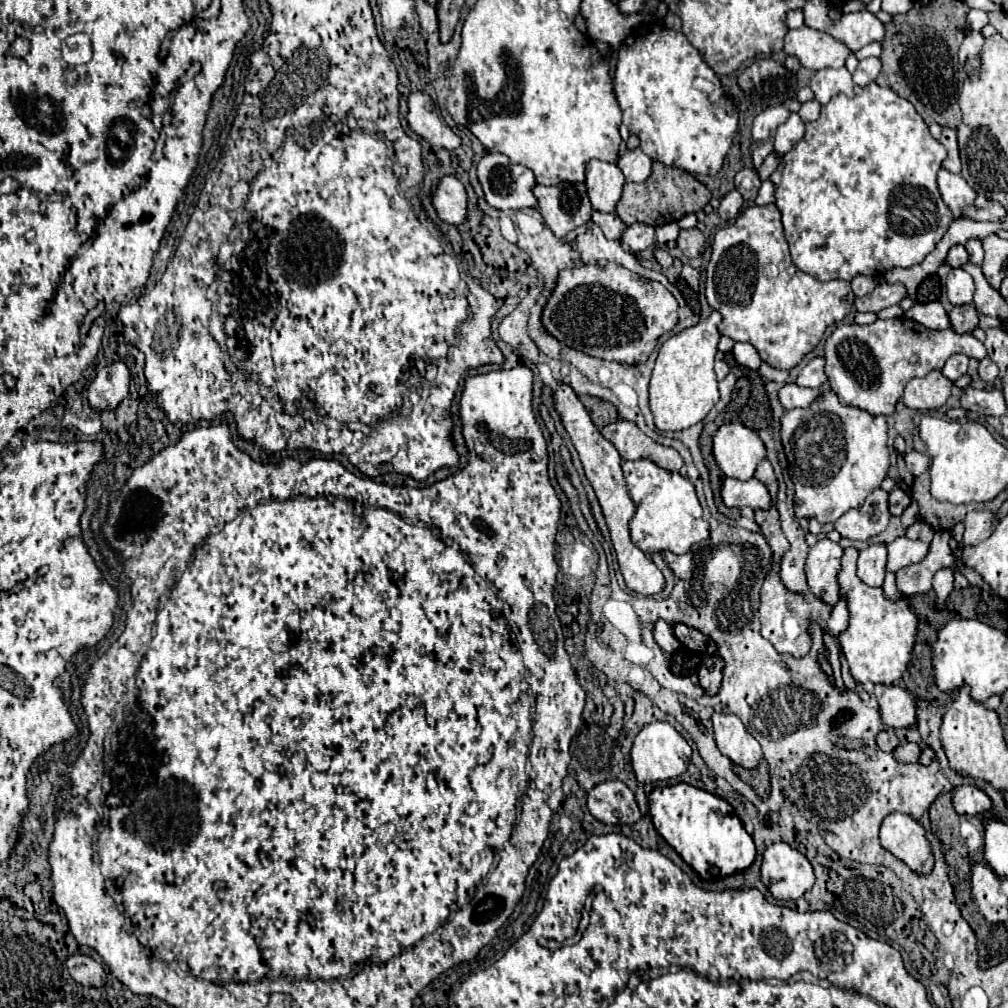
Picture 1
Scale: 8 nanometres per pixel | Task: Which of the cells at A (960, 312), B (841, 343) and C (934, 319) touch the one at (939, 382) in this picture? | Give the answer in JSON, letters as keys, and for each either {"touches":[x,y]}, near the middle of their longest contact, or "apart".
{"A":"apart","B":{"touches":[916,377]},"C":"apart"}

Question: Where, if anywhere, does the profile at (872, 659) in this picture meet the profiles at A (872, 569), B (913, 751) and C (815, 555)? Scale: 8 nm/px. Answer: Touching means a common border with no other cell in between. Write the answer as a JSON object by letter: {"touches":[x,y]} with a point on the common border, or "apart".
{"A":{"touches":[859,577]},"B":"apart","C":{"touches":[837,574]}}

